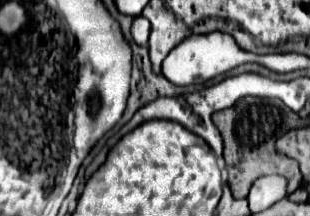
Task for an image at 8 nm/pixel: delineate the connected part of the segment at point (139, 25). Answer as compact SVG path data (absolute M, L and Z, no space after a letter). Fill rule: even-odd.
M137 16L131 24L131 36L133 40L139 44L139 46L145 46L147 44L147 38L149 38L149 20L143 18L143 16Z

